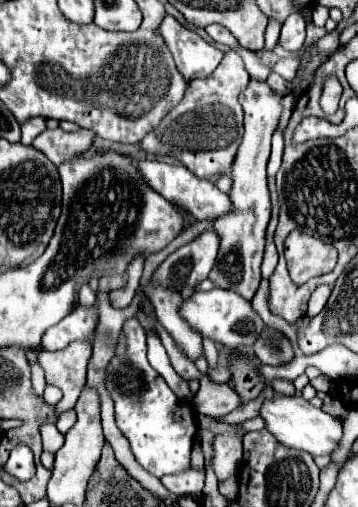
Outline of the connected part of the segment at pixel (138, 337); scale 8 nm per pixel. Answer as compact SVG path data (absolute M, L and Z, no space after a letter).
M127 319L123 325L127 353L113 357L107 365L105 387L115 401L115 421L121 433L127 437L135 461L149 471L153 477L163 477L169 473L181 473L191 467L191 449L195 435L199 431L195 409L177 399L169 389L165 379L147 361L145 329L139 321Z

